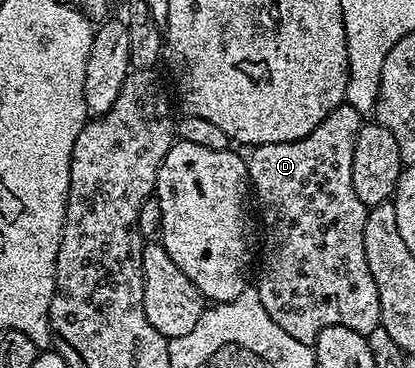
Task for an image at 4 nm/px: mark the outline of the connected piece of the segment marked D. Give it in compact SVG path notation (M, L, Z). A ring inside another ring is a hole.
M343 104L328 112L306 138L256 146L248 163L252 194L262 205L262 222L266 225L262 267L256 283L260 304L264 304L264 312L288 336L305 346L313 347L324 328L343 326L368 336L380 324L380 296L372 272L368 272L368 256L364 256L364 220L368 208L356 196L356 188L352 188L352 156L356 152L356 136L363 125L363 114Z

